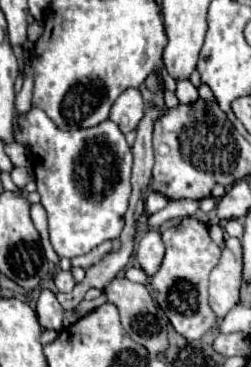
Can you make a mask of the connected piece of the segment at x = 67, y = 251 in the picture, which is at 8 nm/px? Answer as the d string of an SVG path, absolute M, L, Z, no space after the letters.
M32 107L26 115L20 115L16 123L22 127L16 131L16 141L22 143L30 151L30 159L34 165L34 175L38 183L38 193L42 197L42 207L48 213L48 229L50 229L50 243L56 255L62 257L76 257L86 255L90 249L100 245L102 241L116 239L124 227L124 213L128 209L130 197L130 171L132 171L132 151L118 129L110 119L102 121L90 129L78 131L60 131L42 109Z

